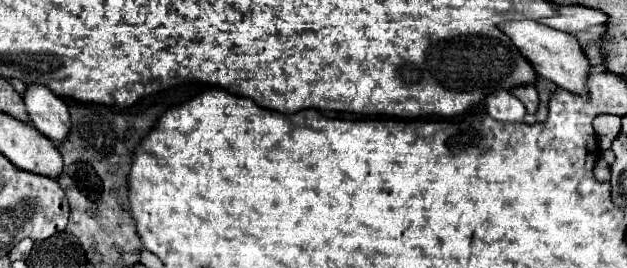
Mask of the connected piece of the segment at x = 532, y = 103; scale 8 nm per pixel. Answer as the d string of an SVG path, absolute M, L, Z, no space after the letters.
M519 85L519 87L513 87L511 93L523 101L523 105L527 107L527 113L535 115L537 111L537 105L539 105L539 97L537 97L537 91L533 85Z

